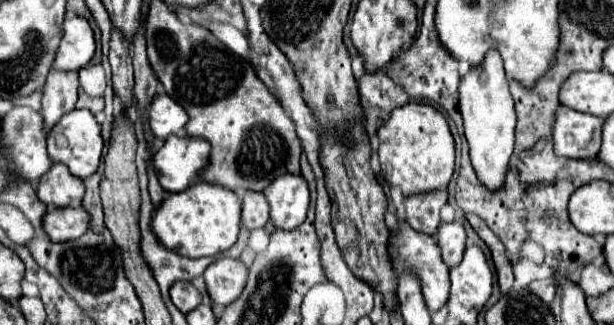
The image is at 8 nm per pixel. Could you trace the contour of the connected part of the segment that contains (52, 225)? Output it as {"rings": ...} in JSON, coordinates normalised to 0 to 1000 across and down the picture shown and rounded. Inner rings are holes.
{"rings":[[[88,640],[68,671],[68,702],[85,745],[111,745],[140,714],[143,677],[137,640]]]}

